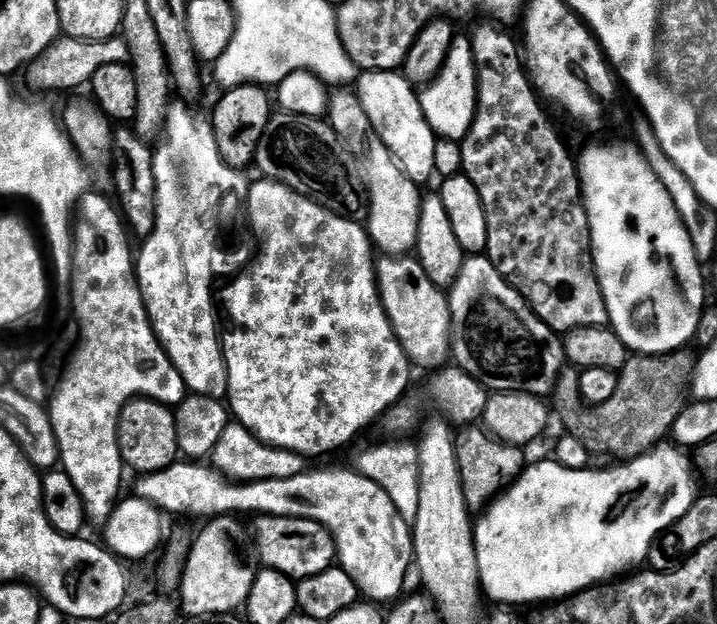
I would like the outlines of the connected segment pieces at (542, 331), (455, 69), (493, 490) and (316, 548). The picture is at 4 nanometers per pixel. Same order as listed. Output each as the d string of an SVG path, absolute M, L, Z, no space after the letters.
M472 254L465 259L456 283L450 289L452 305L452 347L451 359L457 360L459 371L469 372L485 388L497 392L529 392L531 396L551 397L556 391L556 379L566 367L563 339L546 322L534 314L534 310L498 274L488 261L487 255Z
M457 35L453 39L442 70L419 93L419 97L426 122L432 127L437 137L457 142L463 141L476 117L478 99L476 59L472 57L472 42L467 35Z
M468 426L464 433L456 436L456 457L460 466L462 490L469 509L484 510L491 505L497 496L501 495L509 486L515 484L521 472L526 467L524 460L525 449L515 444L508 444L505 440L492 434L487 427Z
M257 515L256 552L260 555L260 564L273 568L297 582L322 574L322 570L337 563L334 538L318 522L306 518Z

